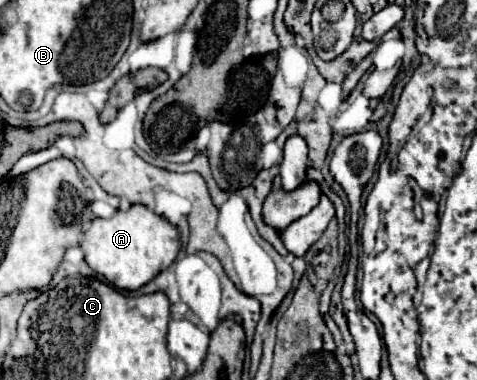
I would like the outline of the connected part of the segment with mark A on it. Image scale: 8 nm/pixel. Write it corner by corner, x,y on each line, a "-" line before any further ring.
133,205
129,211
117,211
111,219
93,219
83,233
81,249
87,265
97,275
105,277
117,289
135,291
175,261
179,253
179,231
145,205

